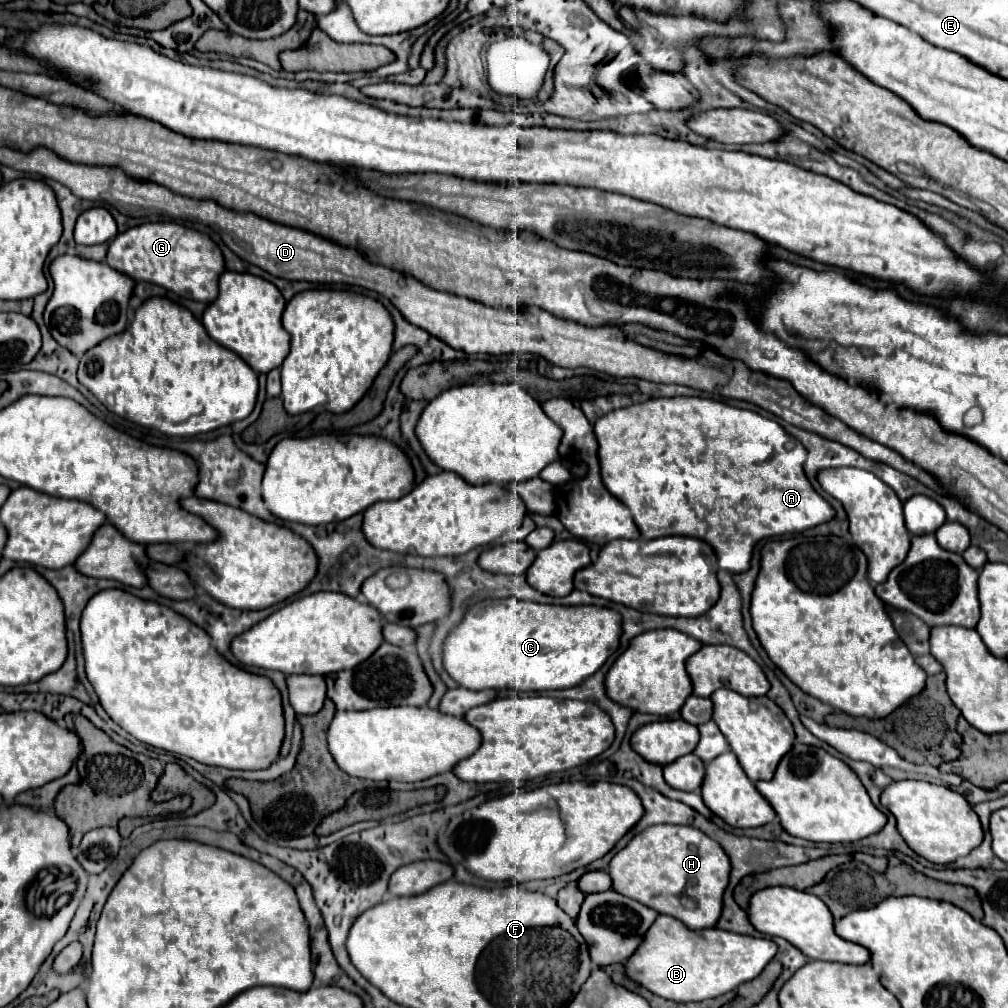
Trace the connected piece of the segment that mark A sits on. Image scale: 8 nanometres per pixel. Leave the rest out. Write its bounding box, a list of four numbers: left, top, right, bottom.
[594,396,836,574]

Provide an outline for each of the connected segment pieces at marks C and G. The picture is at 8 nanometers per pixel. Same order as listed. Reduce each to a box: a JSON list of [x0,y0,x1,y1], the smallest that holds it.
[[444,598,622,692],[106,222,226,302]]

